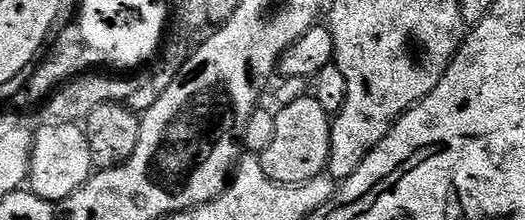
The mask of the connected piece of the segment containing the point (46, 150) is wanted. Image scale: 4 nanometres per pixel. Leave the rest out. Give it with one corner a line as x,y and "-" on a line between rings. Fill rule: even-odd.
72,123
44,127
34,134
32,140
32,165
30,167
30,190
48,202
61,202
76,190
82,189
94,173
92,149
83,125

